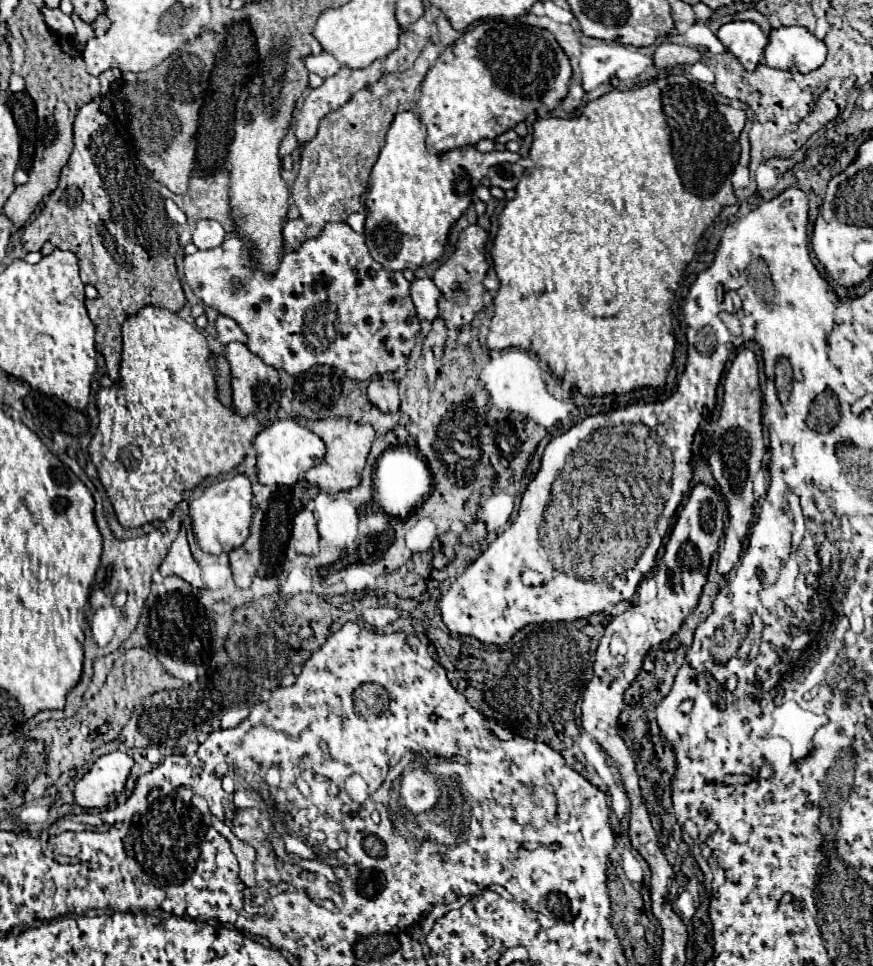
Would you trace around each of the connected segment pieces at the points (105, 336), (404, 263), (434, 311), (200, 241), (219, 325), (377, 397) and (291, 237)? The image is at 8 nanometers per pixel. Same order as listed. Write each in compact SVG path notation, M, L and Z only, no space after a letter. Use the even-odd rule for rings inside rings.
M90 101L78 111L74 123L74 149L70 161L62 169L56 191L50 193L44 211L24 229L22 235L24 251L40 251L40 247L50 241L54 247L74 251L78 255L81 280L98 289L98 299L86 301L86 309L92 323L96 325L96 349L104 355L108 375L116 385L120 383L122 323L146 305L164 307L172 313L178 313L186 305L184 291L176 277L176 251L180 243L174 227L166 217L164 199L160 197L158 187L160 185L136 159L112 121L100 111L100 101Z
M414 111L396 115L364 193L366 219L376 225L366 227L364 239L370 255L390 271L414 271L418 267L428 267L442 257L450 227L466 213L480 179L486 177L492 165L520 161L524 168L534 165L529 158L515 152L480 153L476 147L462 147L444 155L434 155L426 149L424 137L426 129Z
M414 279L410 285L412 301L416 305L416 313L420 319L434 321L438 317L438 301L442 297L440 289L434 285L432 279Z
M198 221L192 243L198 249L214 249L226 239L226 231L218 221Z
M218 317L218 321L216 321L216 329L218 329L218 339L224 343L224 345L228 345L228 343L234 343L234 341L242 341L242 343L246 343L246 335L244 335L244 331L238 327L238 323L234 321L234 319L230 319L230 317Z
M374 377L372 379L372 383L368 385L368 399L382 413L396 413L398 407L400 407L396 383L388 381L384 377Z
M294 219L284 225L284 253L292 251L292 247L300 247L304 243L304 221Z

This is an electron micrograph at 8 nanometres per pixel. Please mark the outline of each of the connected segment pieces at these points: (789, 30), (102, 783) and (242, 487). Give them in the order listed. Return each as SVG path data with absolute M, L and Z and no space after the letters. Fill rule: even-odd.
M780 27L770 35L764 65L782 71L810 73L826 61L826 45L804 27Z
M124 751L102 755L92 769L76 783L74 803L86 809L110 805L122 791L134 767L134 759Z
M236 475L216 485L210 485L198 499L190 501L190 519L192 519L194 537L198 539L200 547L212 555L230 553L248 539L252 513L254 513L252 489L246 475Z

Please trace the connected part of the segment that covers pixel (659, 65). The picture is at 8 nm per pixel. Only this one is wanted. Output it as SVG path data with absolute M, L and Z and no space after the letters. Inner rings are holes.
M662 43L656 53L654 53L654 67L656 69L666 69L674 65L692 65L700 61L700 51L684 45L674 45L674 43Z

